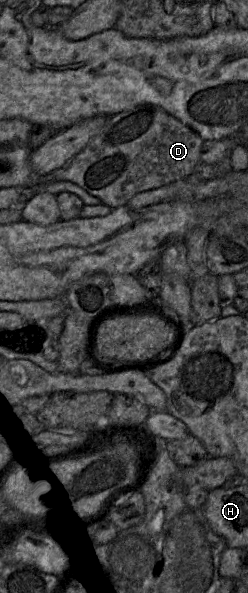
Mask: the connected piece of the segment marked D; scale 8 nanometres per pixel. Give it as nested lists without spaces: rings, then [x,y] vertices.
[[[139,104],[108,117],[105,125],[73,158],[48,175],[43,182],[71,181],[111,208],[126,205],[139,192],[155,189],[189,177],[200,162],[204,140],[190,127],[155,104]]]

